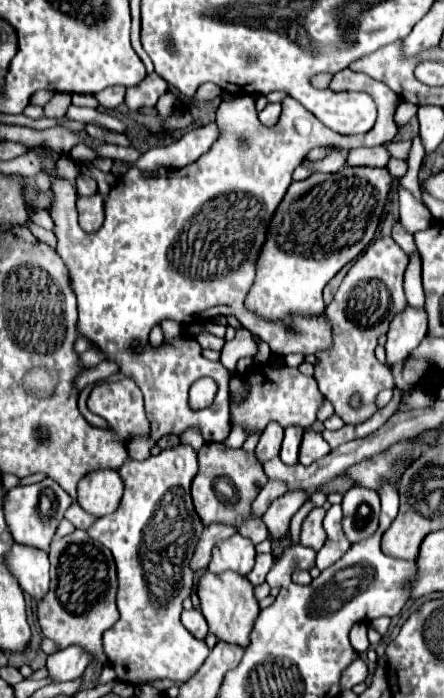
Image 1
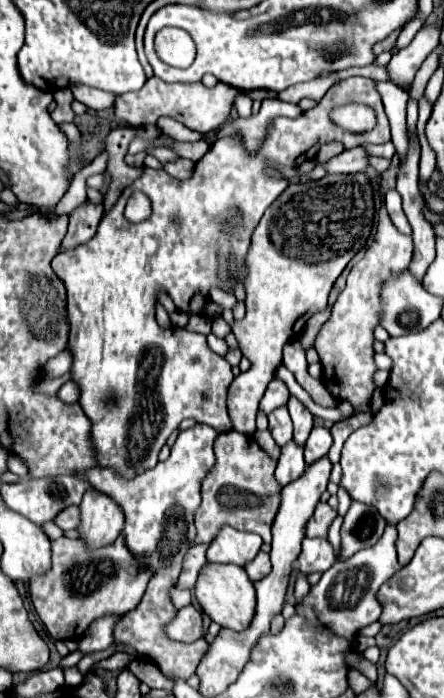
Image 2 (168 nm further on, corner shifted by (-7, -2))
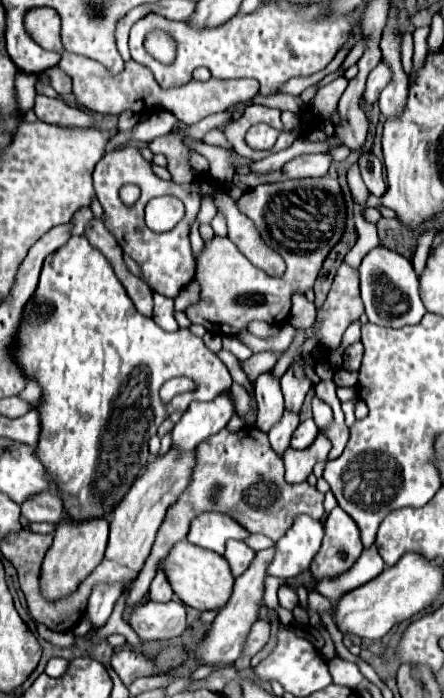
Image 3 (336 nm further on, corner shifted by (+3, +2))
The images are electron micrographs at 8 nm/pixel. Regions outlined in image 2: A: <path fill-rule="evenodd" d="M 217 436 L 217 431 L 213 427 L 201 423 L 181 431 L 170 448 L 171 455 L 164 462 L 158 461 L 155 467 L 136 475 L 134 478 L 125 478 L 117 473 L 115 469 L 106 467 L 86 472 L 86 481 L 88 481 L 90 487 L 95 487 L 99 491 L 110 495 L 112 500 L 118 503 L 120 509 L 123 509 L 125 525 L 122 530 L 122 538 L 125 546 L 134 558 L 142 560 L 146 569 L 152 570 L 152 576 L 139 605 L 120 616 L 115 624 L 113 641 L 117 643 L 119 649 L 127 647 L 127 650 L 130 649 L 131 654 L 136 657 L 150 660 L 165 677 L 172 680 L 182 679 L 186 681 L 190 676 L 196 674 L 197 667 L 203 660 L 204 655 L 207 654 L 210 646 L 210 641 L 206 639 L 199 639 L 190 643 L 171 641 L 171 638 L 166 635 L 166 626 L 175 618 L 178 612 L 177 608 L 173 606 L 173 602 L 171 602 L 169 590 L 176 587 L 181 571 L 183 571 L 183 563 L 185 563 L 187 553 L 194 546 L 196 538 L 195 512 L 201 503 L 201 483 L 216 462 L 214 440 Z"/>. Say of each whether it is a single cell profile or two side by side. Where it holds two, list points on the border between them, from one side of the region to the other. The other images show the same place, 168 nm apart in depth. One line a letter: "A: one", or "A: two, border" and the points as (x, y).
A: one

